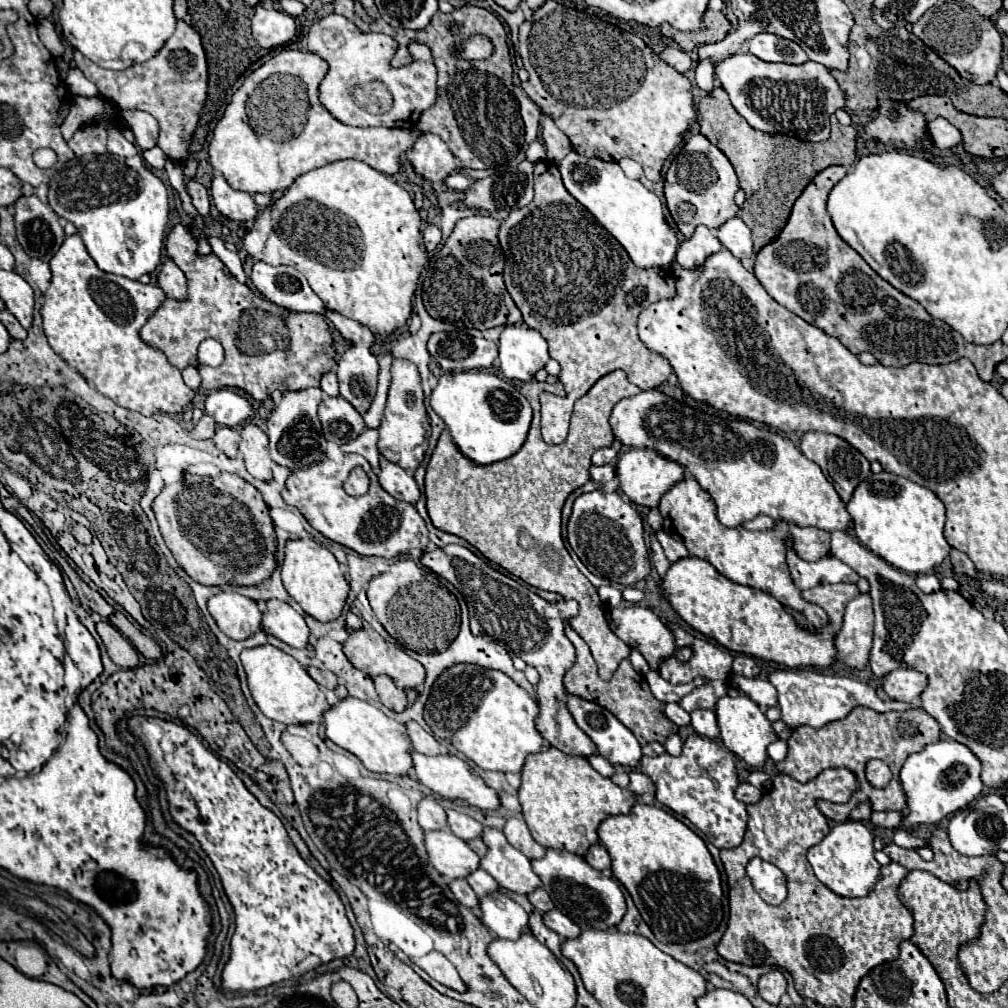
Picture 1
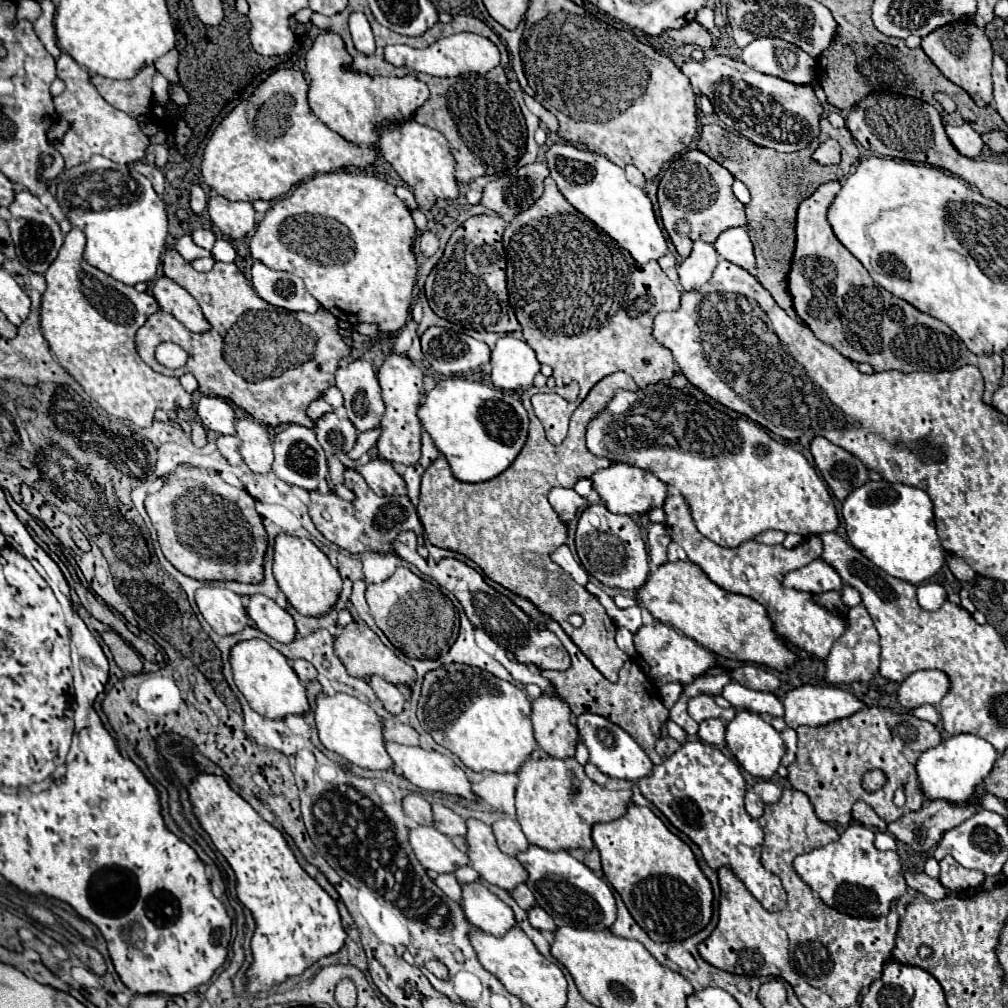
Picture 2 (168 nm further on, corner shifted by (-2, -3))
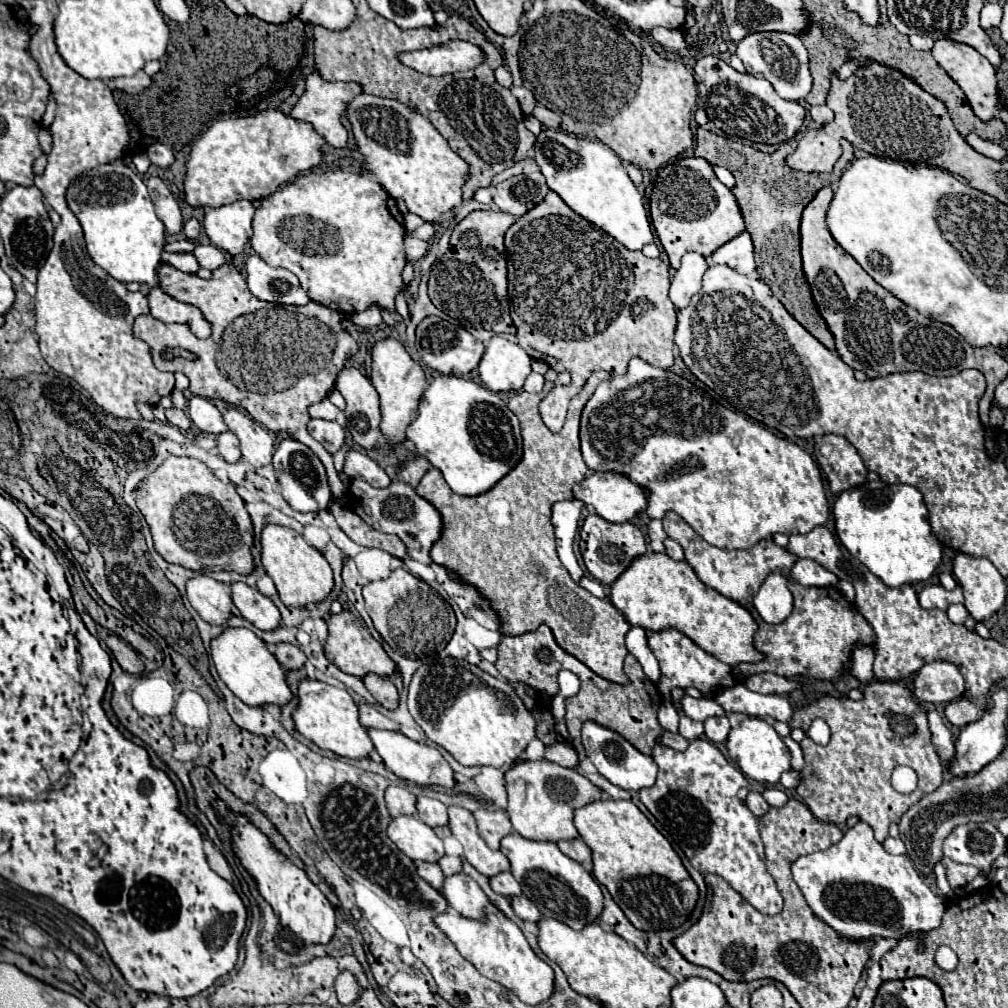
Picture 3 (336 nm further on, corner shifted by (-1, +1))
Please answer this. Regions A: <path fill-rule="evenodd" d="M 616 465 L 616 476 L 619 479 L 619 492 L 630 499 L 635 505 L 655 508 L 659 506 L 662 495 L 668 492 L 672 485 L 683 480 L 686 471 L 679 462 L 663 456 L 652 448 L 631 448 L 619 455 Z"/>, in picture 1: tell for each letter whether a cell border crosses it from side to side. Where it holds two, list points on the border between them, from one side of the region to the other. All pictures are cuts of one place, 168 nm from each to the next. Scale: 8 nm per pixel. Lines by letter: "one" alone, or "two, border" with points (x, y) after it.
A: one

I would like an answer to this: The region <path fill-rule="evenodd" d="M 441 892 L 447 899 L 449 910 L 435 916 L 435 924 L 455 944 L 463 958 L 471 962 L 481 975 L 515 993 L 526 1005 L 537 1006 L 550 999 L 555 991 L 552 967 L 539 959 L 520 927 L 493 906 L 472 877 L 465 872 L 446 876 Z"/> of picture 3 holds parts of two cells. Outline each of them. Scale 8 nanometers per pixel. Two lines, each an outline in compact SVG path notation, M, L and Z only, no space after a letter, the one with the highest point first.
M465 872L446 876L441 892L443 898L447 899L450 910L455 910L468 919L487 920L488 909L493 904L483 889Z
M490 906L487 920L477 921L463 917L455 910L435 916L435 924L457 947L459 954L471 962L492 981L515 993L526 1005L537 1006L550 999L555 991L555 973L552 967L533 952L518 925L510 921L501 910Z

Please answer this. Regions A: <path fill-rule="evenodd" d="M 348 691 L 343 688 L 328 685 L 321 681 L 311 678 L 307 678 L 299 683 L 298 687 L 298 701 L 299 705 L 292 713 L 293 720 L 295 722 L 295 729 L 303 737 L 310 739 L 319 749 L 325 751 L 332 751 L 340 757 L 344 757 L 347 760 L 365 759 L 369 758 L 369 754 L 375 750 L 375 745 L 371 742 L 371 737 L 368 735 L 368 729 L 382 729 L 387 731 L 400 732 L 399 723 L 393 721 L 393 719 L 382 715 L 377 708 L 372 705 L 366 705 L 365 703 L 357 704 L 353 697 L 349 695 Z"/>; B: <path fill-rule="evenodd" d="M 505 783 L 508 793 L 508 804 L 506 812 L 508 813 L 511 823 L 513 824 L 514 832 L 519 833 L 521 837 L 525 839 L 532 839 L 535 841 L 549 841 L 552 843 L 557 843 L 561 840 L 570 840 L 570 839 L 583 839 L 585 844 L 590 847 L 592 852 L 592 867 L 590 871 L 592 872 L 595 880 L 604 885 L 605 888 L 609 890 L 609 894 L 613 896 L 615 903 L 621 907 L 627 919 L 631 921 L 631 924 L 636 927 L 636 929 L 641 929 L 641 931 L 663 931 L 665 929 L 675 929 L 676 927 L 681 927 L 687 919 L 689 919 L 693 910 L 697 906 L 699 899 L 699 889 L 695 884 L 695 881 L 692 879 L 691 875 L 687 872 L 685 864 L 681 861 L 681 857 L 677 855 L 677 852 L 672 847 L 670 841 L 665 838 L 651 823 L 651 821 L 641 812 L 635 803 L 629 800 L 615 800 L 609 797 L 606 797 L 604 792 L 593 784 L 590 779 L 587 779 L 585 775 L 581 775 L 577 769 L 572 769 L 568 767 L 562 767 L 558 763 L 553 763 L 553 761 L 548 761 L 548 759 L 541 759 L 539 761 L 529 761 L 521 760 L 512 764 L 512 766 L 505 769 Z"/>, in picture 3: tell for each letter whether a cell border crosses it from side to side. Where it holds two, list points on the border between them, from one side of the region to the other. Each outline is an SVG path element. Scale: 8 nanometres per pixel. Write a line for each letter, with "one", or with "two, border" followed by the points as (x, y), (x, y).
A: two, border (359, 704), (358, 720), (367, 729)
B: two, border (605, 798), (588, 802), (573, 812), (573, 823), (580, 837)

